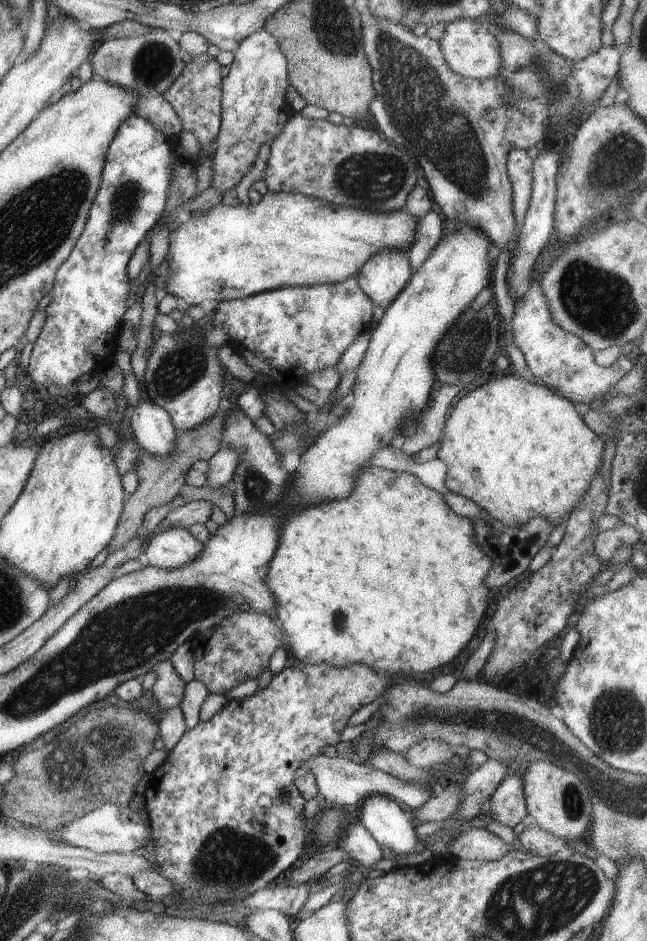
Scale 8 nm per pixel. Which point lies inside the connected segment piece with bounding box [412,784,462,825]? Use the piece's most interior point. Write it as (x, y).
(440, 806)

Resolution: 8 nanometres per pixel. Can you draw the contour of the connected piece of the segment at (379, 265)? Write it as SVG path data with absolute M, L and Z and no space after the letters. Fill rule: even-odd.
M385 249L367 261L354 277L362 292L384 310L413 275L408 256L401 251Z

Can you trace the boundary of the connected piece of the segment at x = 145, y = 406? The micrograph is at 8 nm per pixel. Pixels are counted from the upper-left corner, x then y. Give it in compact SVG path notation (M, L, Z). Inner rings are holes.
M150 400L138 402L131 417L134 438L153 457L166 459L173 450L176 430L170 414Z

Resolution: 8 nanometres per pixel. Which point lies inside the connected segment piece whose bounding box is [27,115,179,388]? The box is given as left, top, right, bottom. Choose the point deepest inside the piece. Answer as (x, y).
(91, 292)

